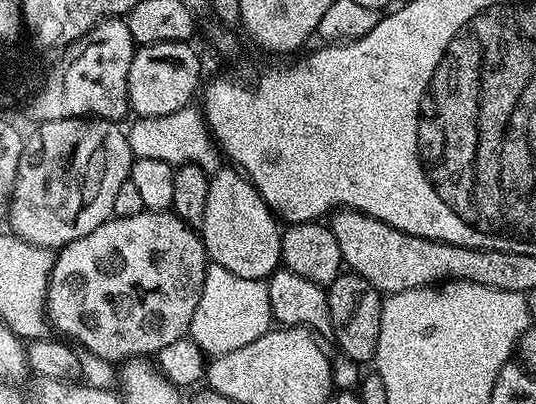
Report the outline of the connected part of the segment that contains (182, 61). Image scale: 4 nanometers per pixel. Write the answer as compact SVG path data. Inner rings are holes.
M156 42L143 44L132 58L132 66L128 70L128 96L130 112L135 117L163 116L176 114L176 110L187 107L194 96L194 91L203 83L202 64L194 53L193 43Z

